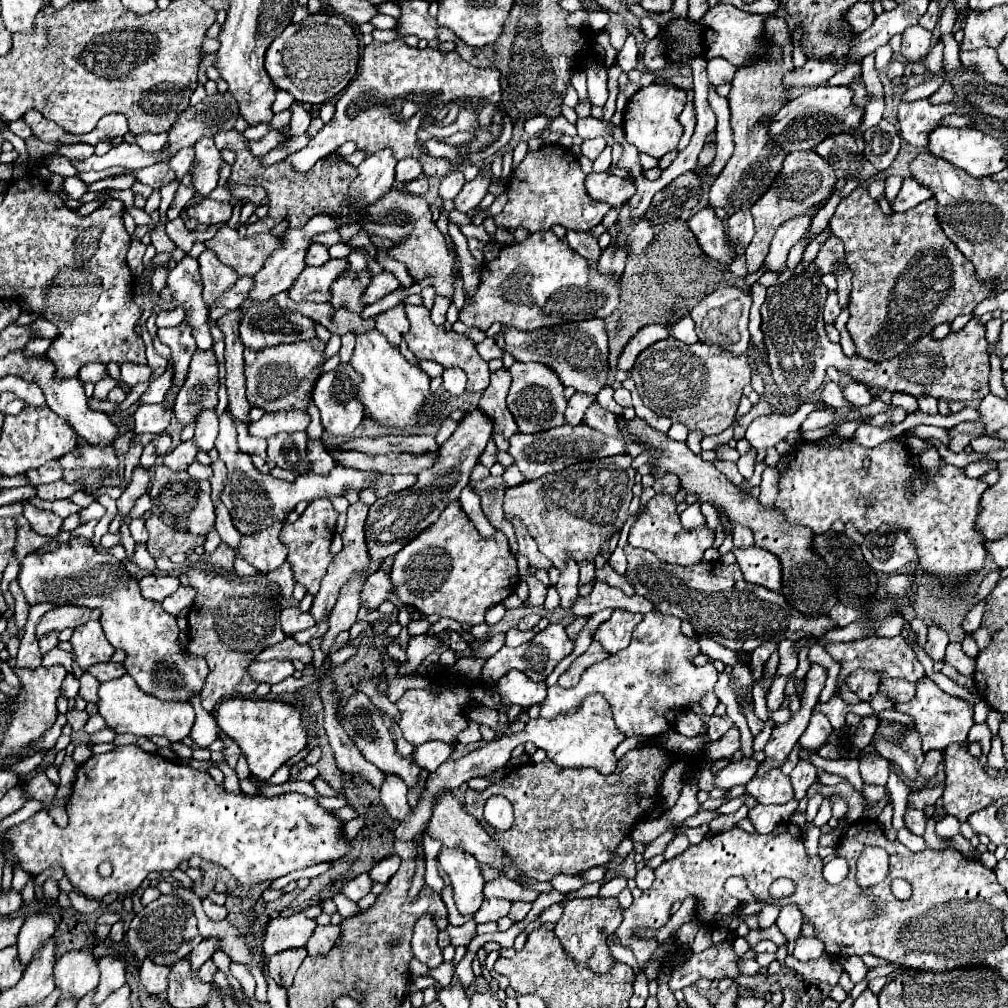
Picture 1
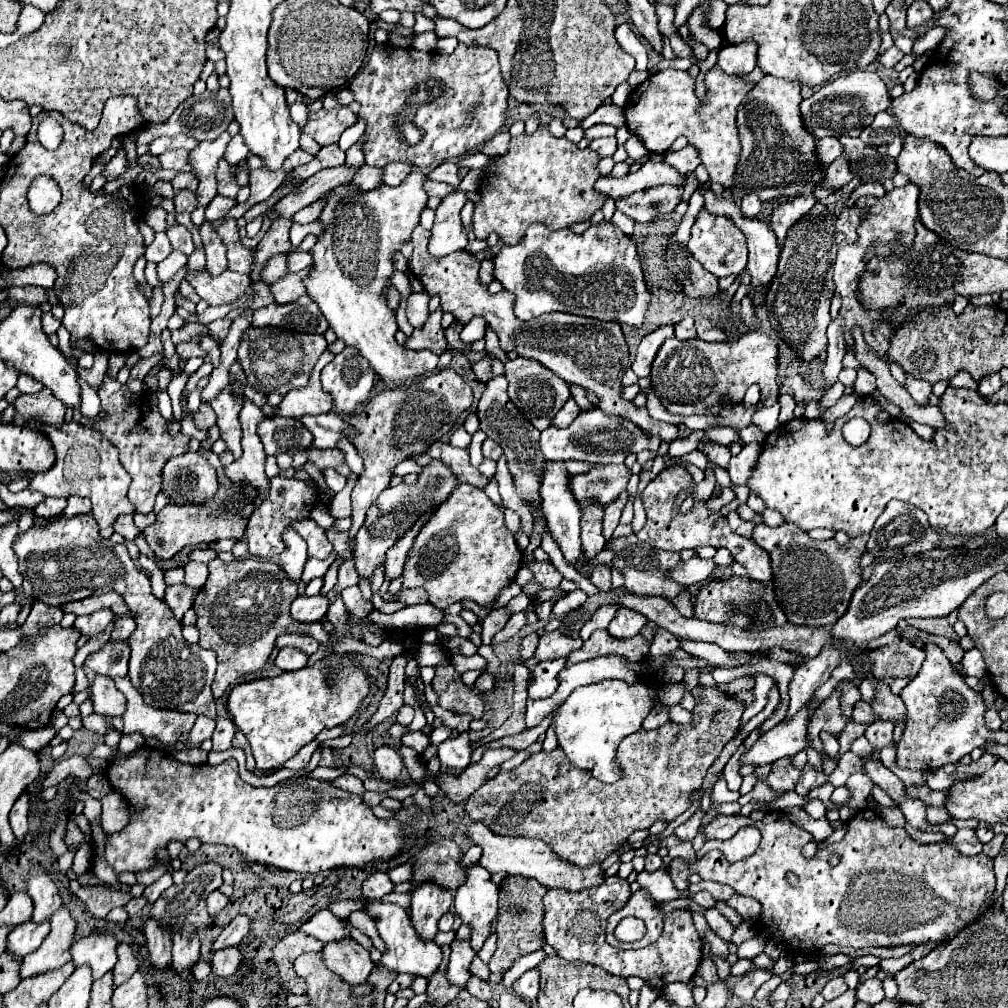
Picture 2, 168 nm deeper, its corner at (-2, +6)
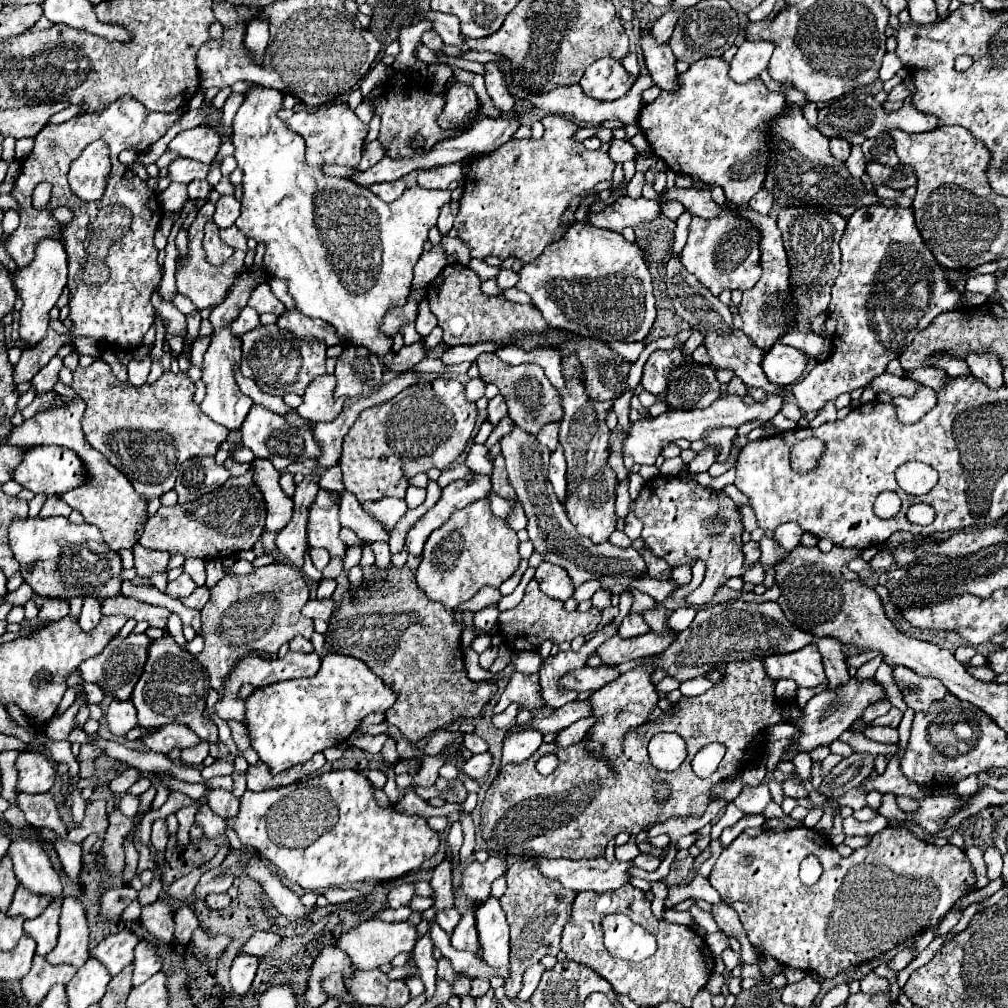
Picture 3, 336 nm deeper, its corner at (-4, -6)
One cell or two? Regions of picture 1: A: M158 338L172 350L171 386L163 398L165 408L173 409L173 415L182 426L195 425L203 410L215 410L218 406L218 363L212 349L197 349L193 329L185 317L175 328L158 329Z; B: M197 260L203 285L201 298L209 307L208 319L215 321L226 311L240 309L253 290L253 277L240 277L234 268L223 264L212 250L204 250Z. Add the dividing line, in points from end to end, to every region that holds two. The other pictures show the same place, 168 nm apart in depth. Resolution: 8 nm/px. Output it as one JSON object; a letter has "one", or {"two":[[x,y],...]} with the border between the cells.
{"A":{"two":[[196,348],[191,355],[187,373],[172,407]]},"B":{"two":[[240,278],[224,293],[208,306]]}}

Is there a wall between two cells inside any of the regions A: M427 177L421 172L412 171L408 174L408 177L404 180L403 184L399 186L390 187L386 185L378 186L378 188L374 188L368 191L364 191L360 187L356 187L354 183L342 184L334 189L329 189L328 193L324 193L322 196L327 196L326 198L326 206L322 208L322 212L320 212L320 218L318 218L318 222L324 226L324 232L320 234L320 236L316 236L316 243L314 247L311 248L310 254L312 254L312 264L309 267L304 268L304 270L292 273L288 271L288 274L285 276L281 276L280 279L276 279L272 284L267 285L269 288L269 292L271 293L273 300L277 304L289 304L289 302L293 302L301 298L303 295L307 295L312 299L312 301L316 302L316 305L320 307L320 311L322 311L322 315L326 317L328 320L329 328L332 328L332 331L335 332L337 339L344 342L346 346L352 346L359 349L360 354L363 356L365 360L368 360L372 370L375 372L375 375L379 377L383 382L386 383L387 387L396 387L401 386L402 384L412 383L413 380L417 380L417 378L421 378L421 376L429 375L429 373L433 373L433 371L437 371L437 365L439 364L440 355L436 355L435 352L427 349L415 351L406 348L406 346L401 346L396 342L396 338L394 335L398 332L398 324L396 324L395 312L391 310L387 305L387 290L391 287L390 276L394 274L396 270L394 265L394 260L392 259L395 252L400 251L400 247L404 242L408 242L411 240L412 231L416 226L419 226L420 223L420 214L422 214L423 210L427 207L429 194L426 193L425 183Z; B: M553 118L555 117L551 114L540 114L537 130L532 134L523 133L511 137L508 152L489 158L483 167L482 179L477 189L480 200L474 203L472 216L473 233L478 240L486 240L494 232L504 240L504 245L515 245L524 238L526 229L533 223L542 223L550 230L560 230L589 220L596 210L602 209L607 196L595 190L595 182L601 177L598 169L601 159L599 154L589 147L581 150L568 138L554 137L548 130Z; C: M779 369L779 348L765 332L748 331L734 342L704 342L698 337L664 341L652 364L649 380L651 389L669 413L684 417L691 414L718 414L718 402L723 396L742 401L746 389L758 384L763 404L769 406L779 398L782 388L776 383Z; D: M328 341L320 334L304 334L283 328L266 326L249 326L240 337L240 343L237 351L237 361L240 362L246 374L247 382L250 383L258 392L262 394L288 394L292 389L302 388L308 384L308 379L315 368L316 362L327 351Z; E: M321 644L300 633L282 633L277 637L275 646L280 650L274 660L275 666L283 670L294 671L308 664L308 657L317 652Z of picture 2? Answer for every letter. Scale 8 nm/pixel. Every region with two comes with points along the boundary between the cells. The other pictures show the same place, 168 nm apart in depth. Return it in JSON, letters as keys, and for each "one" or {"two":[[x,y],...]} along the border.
{"A":{"two":[[309,267],[308,272],[302,279],[304,291],[307,294]]},"B":"one","C":"one","D":"one","E":{"two":[[280,649],[284,646],[296,647],[309,654]]}}

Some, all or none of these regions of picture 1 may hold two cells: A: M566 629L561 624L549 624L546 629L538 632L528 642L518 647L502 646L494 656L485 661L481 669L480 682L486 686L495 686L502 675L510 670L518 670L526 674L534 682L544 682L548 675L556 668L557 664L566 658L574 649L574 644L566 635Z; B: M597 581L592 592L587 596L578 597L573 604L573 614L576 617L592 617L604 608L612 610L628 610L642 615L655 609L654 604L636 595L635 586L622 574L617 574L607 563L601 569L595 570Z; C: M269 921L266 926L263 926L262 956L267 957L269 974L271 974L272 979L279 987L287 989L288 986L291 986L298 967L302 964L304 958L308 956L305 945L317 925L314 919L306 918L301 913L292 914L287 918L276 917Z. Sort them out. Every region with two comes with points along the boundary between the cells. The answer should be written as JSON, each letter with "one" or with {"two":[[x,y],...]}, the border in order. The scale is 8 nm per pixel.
{"A":"one","B":{"two":[[597,581],[606,581],[610,585],[618,587],[627,595],[635,595]]},"C":{"two":[[304,947],[282,949],[267,957]]}}

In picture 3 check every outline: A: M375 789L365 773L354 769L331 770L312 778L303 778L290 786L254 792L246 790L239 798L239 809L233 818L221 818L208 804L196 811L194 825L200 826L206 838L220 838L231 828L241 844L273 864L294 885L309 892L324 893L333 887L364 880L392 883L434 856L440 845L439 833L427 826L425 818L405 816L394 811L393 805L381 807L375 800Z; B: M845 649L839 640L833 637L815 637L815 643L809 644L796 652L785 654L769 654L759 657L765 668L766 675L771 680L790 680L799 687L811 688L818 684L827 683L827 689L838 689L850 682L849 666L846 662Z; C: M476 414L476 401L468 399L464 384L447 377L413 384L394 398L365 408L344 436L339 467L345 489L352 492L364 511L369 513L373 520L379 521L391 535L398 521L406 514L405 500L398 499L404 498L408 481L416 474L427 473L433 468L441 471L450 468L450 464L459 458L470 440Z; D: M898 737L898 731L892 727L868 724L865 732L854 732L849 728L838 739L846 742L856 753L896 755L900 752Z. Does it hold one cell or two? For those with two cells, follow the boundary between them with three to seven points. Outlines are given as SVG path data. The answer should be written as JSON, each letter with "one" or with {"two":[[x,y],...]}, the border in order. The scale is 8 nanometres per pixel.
{"A":"one","B":{"two":[[815,643],[814,645],[820,654],[827,682]]},"C":{"two":[[399,498],[387,496],[373,501],[363,501],[360,504]]},"D":{"two":[[862,733],[874,741],[889,744],[896,743]]}}

